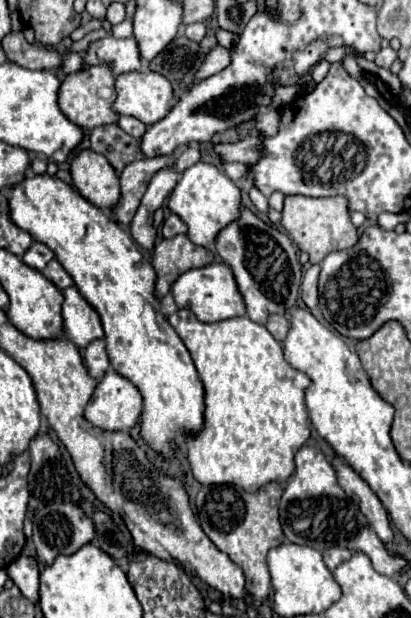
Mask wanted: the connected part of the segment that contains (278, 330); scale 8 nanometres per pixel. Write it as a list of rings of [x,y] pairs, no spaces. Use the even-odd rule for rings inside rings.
[[[270,316],[266,328],[278,342],[284,342],[284,336],[288,334],[288,318],[286,316]]]

